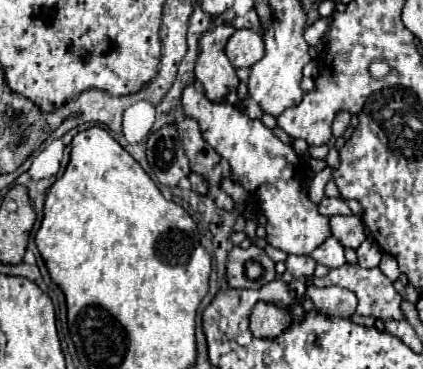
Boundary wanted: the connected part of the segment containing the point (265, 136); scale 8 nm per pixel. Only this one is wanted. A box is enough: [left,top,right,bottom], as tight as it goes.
[182,83,332,255]

